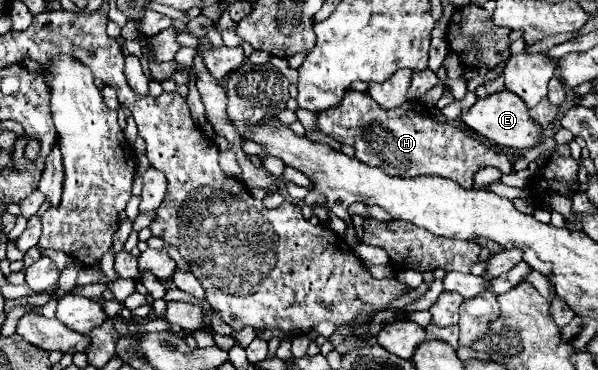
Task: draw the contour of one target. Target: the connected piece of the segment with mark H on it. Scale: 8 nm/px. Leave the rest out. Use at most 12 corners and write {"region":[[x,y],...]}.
{"region":[[348,90],[316,126],[390,176],[472,188],[506,156],[432,118]]}

